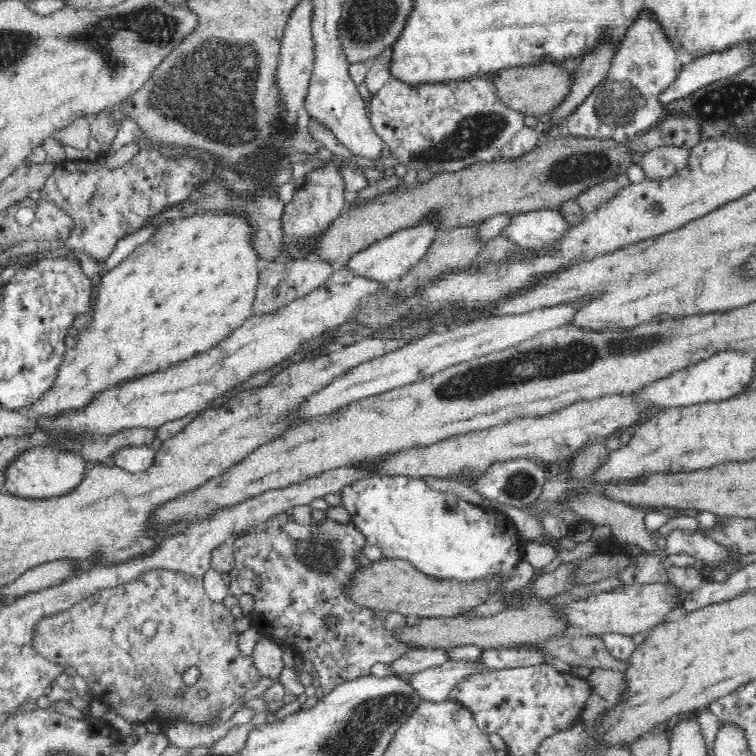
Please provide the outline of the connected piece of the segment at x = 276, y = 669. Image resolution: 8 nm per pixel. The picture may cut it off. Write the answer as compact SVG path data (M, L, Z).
M262 635L254 644L251 660L259 675L278 678L283 669L281 644L272 637Z

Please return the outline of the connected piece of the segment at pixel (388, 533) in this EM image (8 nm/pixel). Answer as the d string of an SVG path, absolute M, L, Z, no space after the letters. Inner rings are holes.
M394 476L360 478L341 490L343 506L351 514L353 522L371 545L377 546L383 558L406 559L423 572L436 579L457 582L494 582L510 575L525 556L525 543L514 520L508 519L502 510L489 508L487 502L478 498L474 502L465 500L460 491L434 490L426 481Z

